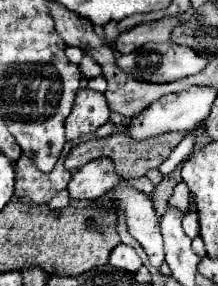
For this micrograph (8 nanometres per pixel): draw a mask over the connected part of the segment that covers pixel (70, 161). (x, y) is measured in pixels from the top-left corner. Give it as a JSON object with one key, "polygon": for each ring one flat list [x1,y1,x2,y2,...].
{"polygon":[[124,128,122,132,116,132,112,136,106,136,106,138,94,138,94,140,86,140,86,142,80,142,76,144,68,156,66,156,66,170,78,170,82,168,86,162,94,160,94,158,100,158,100,156,108,156,114,160,116,164,116,172,120,172,120,176,124,180,128,178,136,178,136,176,144,176,150,168,158,168,168,156,170,152,182,142,184,134,182,132,166,132,166,134,160,134,160,136,152,136,148,140,128,140,128,128]]}

